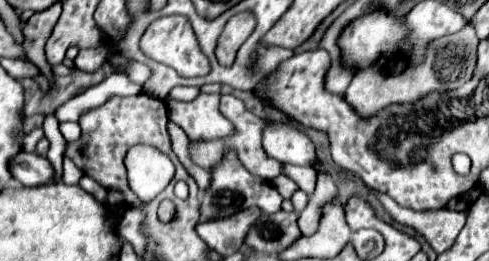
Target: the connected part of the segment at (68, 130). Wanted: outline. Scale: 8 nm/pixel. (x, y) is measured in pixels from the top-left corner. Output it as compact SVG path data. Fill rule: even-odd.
M61 122L59 130L61 130L61 134L63 134L63 138L67 142L73 142L73 140L77 140L81 136L81 130L79 130L77 122Z

